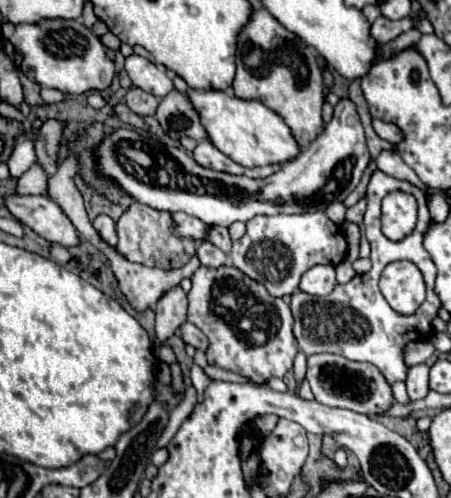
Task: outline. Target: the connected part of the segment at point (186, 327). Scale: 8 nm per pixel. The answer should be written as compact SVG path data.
M185 322L185 324L181 326L181 338L183 338L185 344L191 344L191 346L203 350L203 352L209 348L207 336L205 336L195 324L191 324L191 322Z

